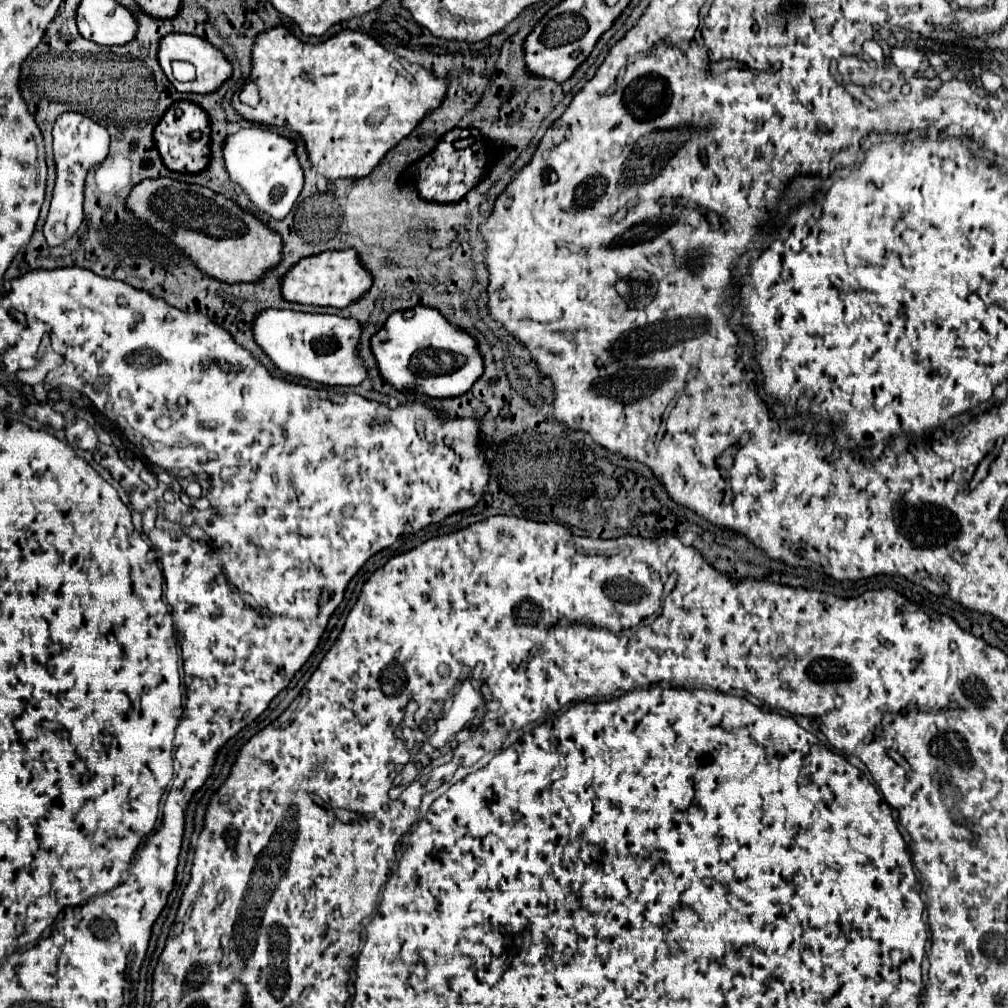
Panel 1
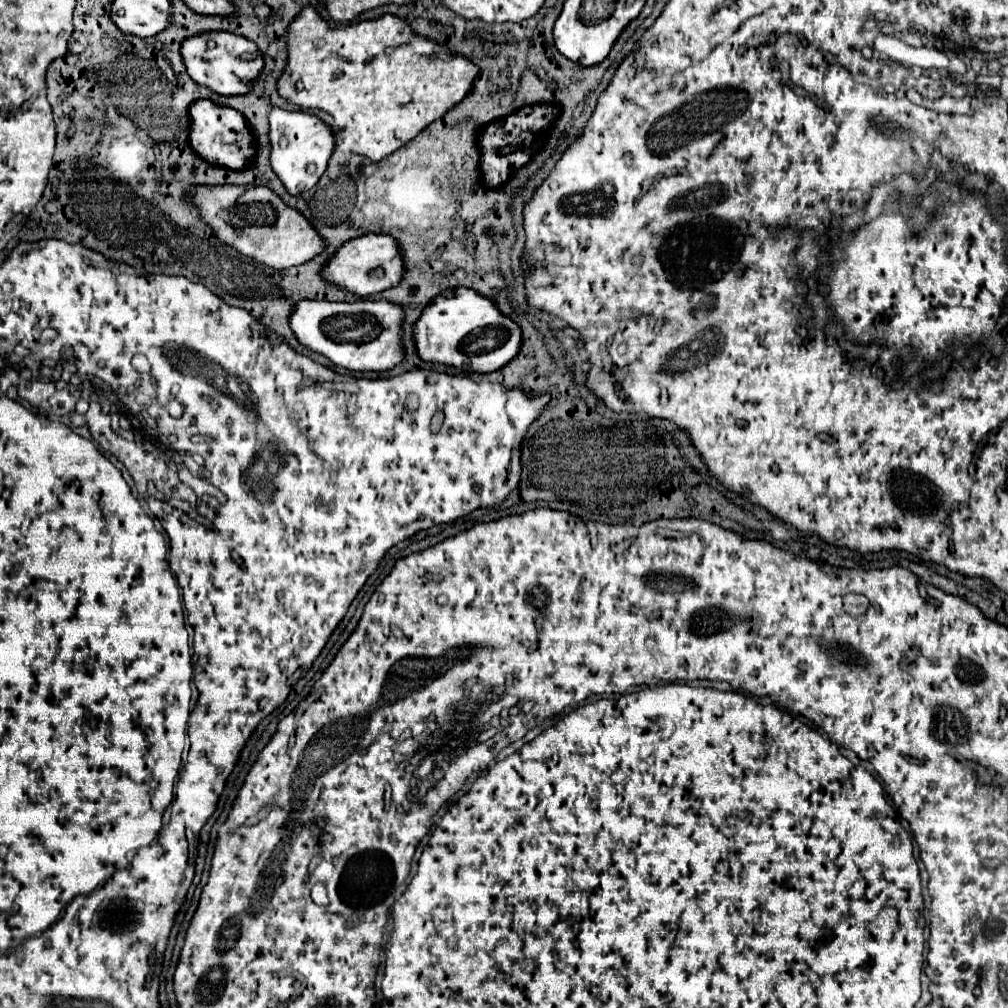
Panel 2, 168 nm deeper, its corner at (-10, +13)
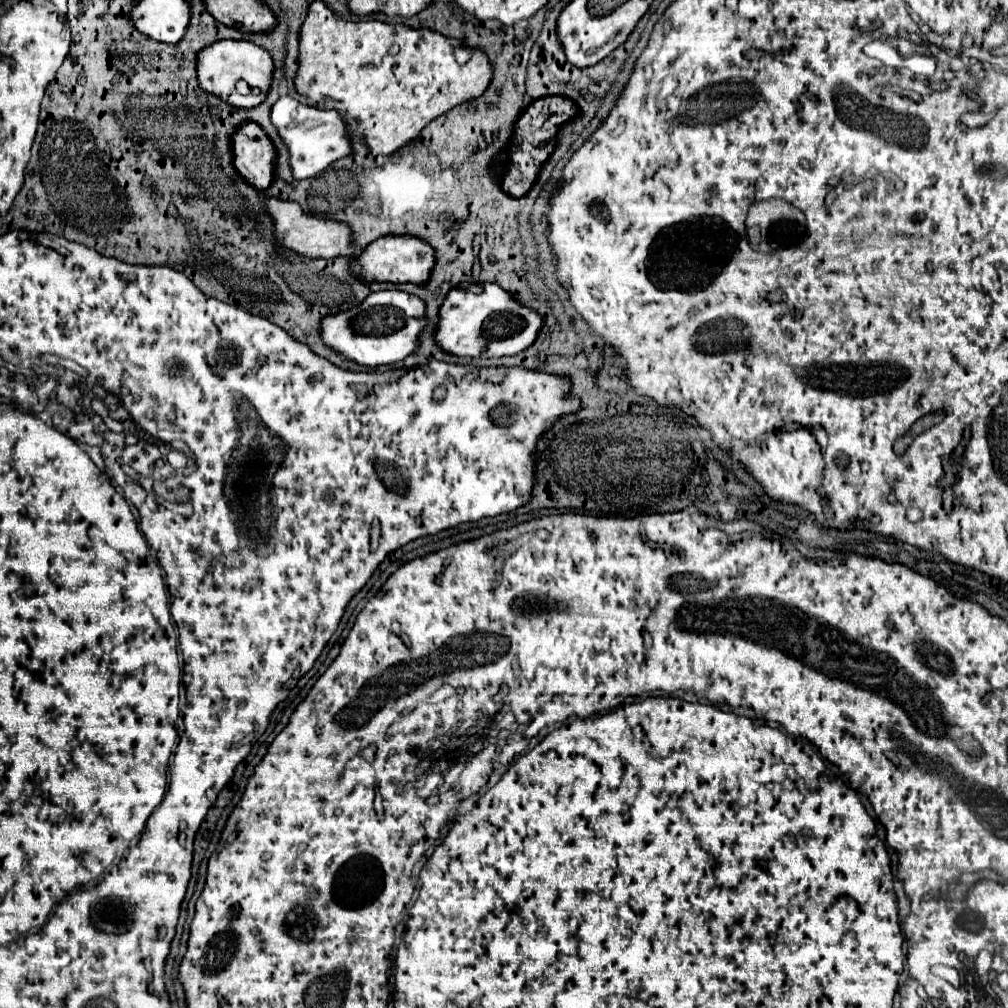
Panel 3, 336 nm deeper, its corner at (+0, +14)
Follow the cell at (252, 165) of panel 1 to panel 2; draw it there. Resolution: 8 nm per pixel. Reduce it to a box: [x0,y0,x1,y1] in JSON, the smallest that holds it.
[268,109,334,195]

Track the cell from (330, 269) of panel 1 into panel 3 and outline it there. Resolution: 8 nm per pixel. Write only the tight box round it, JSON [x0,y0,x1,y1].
[352,236,436,284]

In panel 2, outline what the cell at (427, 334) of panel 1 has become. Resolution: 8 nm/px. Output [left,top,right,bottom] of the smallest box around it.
[412,287,520,373]

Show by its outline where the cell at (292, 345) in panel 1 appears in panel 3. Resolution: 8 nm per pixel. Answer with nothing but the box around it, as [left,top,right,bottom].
[322,290,426,366]

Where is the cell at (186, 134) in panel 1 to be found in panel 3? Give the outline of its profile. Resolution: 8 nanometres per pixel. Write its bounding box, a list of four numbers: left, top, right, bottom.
[232,122,276,190]

